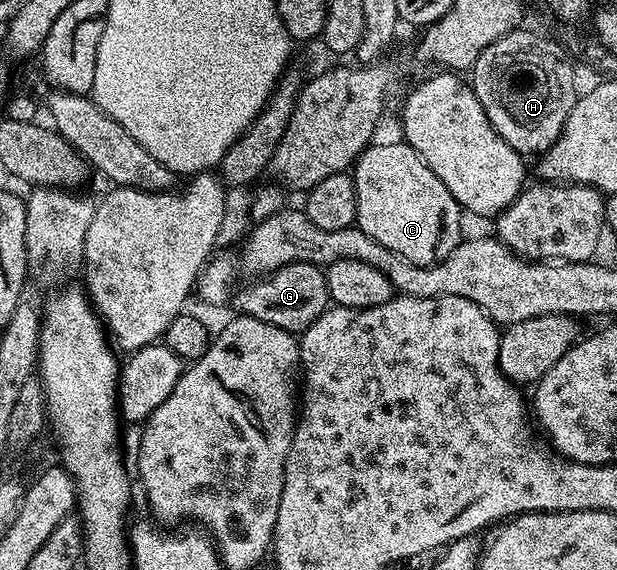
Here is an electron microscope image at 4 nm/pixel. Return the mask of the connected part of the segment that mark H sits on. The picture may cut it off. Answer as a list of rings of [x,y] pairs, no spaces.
[[[516,27],[511,33],[497,39],[497,43],[481,51],[474,69],[470,70],[469,84],[475,90],[481,107],[485,107],[485,115],[489,123],[493,123],[497,135],[501,135],[501,139],[505,139],[505,143],[509,143],[509,147],[513,147],[521,155],[546,153],[561,135],[577,100],[575,73],[571,70],[562,47],[547,37],[526,33],[523,27]]]

